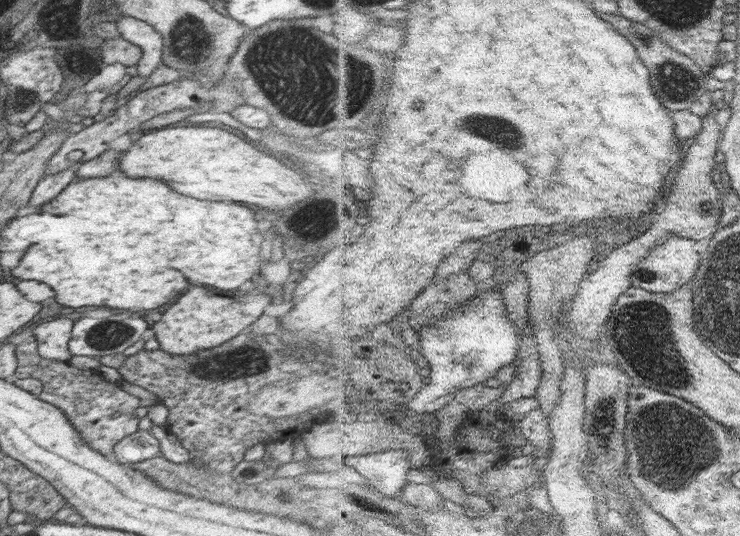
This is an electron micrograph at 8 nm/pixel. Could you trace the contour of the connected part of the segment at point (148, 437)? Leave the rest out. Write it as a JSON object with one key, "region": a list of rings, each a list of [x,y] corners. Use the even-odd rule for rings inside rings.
{"region":[[[139,430],[126,436],[115,445],[114,453],[118,463],[134,464],[162,456],[160,443],[150,431]]]}

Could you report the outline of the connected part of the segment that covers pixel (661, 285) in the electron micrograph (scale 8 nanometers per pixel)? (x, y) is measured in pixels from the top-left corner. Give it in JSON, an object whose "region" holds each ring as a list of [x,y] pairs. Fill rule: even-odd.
{"region":[[[673,234],[664,244],[657,246],[648,259],[642,261],[631,278],[632,285],[662,294],[676,292],[694,282],[704,260],[703,253],[698,252],[696,244],[698,242],[693,238]]]}

